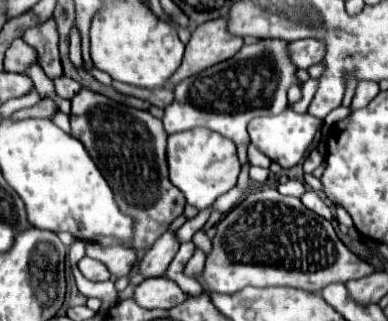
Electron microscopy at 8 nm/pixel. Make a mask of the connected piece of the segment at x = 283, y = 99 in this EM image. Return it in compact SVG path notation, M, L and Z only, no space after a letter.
M261 38L245 44L233 58L177 84L175 102L165 108L163 116L167 134L203 126L223 134L235 144L249 144L247 124L257 116L273 116L287 110L287 90L293 84L303 84L297 78L297 66L291 62L287 46L289 42L281 38Z

